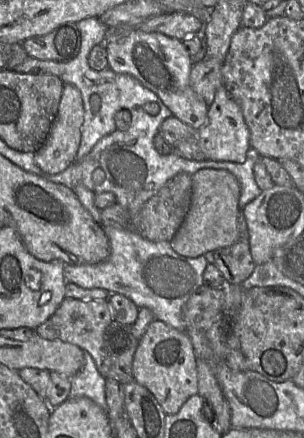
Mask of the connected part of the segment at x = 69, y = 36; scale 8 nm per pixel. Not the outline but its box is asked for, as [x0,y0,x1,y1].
[22,22,81,63]

